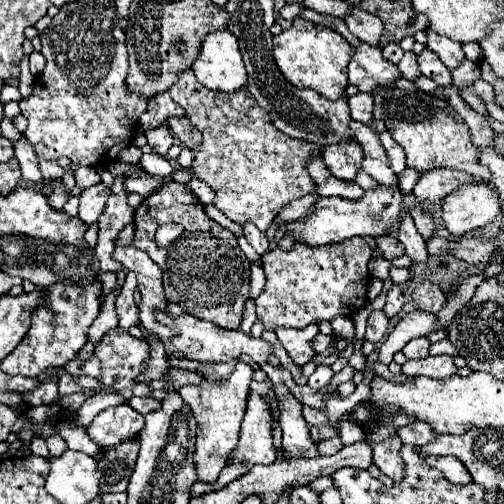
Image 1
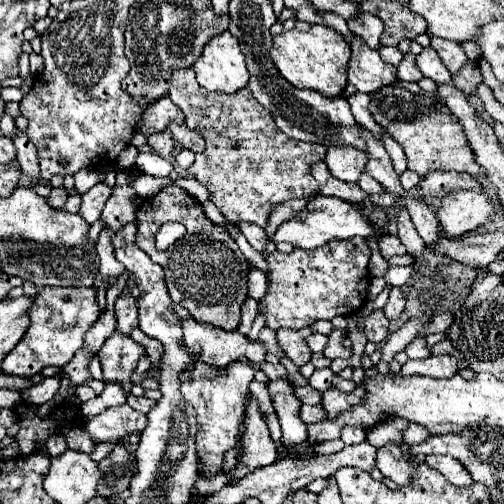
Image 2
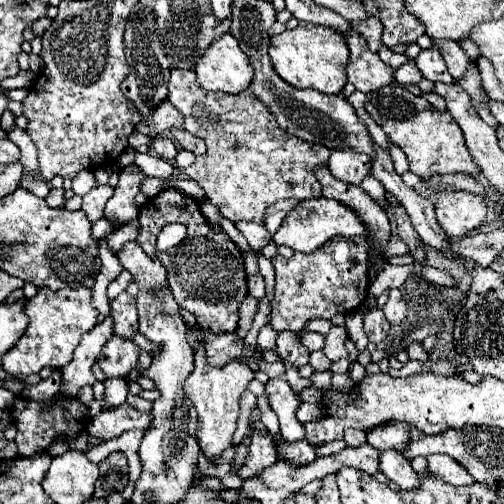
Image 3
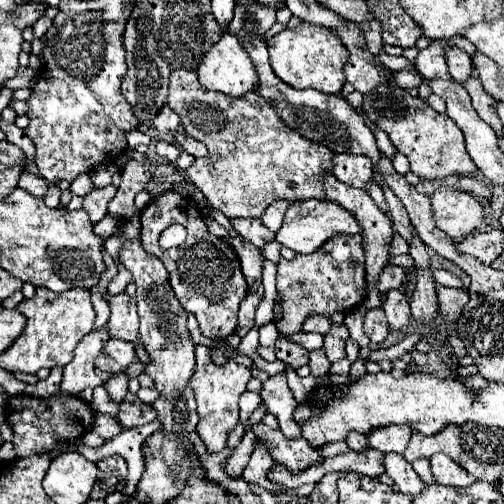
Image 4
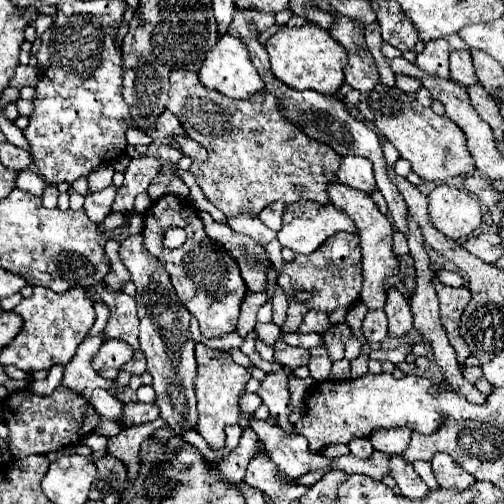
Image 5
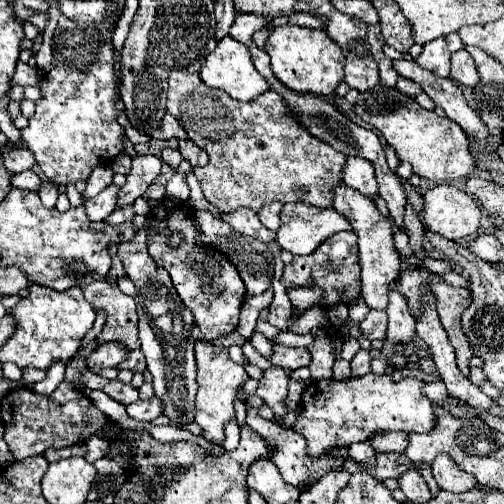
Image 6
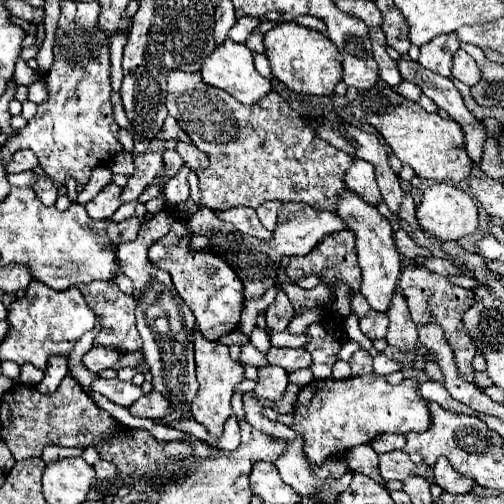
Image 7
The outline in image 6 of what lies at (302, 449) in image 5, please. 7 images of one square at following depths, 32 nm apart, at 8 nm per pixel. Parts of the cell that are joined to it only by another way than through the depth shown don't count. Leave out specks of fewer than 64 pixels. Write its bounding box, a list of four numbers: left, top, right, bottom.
[246,410,340,490]

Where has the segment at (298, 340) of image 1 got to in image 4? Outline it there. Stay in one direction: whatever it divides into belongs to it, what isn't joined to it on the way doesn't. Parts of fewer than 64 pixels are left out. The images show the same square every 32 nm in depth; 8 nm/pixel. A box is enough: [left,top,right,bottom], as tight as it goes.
[276,336,308,368]

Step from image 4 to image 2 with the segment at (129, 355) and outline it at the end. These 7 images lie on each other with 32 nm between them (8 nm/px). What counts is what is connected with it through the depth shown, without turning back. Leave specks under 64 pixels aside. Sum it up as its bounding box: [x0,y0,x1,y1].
[98,332,146,394]

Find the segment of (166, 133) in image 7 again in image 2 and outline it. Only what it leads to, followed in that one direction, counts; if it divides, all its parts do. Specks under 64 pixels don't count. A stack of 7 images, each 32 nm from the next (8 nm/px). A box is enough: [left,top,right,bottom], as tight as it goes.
[138,94,184,134]

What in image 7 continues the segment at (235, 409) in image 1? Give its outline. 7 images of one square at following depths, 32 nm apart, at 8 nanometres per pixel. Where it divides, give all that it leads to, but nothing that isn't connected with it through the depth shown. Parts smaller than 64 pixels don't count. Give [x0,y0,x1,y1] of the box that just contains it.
[192,330,246,438]

